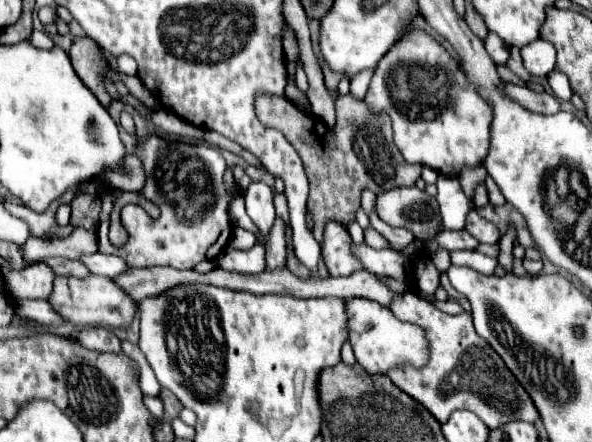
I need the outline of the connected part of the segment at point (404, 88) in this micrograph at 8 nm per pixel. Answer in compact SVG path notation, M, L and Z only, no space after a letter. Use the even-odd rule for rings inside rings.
M407 28L401 40L381 58L365 102L371 112L387 112L391 116L395 144L401 156L411 164L429 166L443 176L457 178L463 166L477 166L487 156L489 124L493 118L491 106L477 94L473 84L465 78L459 68L459 62L453 60L433 36L421 30Z

